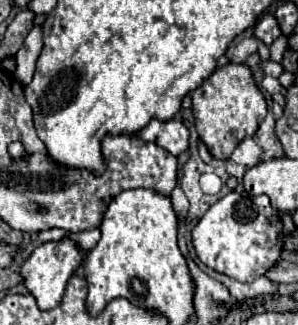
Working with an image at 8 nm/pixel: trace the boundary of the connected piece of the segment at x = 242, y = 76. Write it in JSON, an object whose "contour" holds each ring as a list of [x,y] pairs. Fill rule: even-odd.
{"contour":[[[229,62],[225,66],[219,66],[193,94],[193,116],[195,116],[195,128],[201,136],[201,140],[207,144],[209,152],[217,160],[229,160],[235,146],[257,132],[259,122],[267,114],[267,102],[261,90],[257,88],[251,68],[247,64],[235,64]]]}

